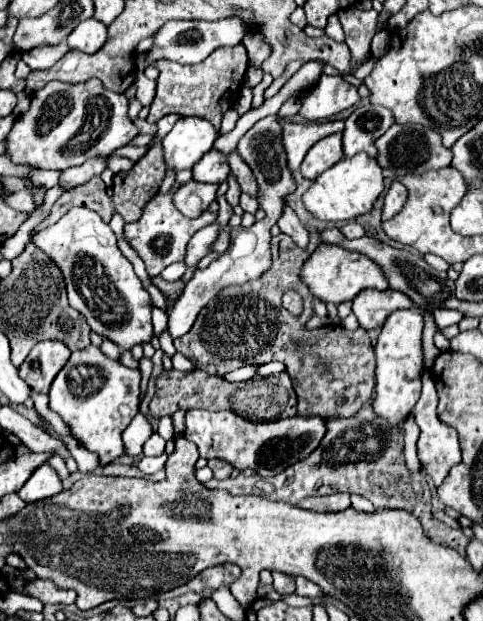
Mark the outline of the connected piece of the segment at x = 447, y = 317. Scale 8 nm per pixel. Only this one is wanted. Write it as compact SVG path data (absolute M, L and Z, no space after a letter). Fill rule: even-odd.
M418 307L418 309L432 313L436 329L444 329L448 325L456 325L464 317L460 311L450 311L450 309L430 309L430 307Z

